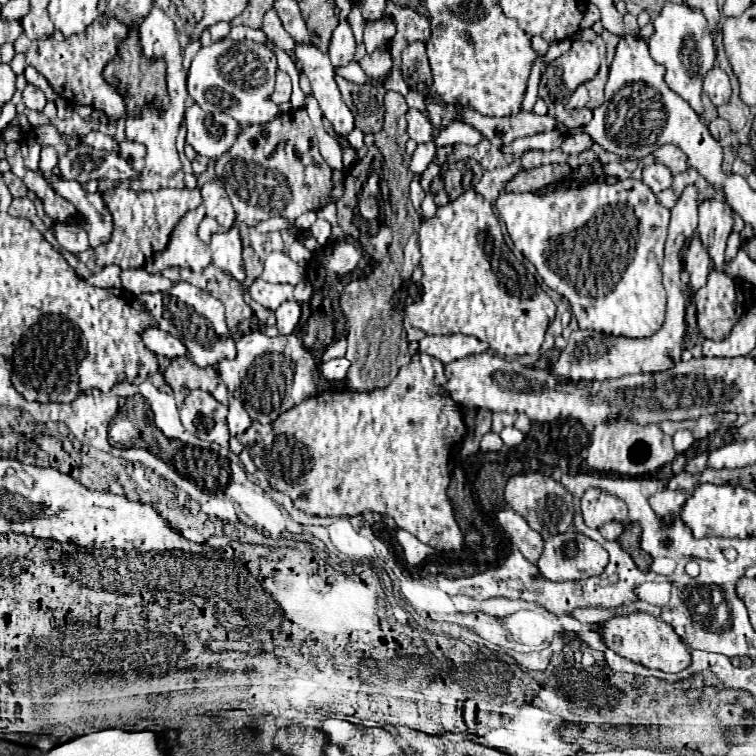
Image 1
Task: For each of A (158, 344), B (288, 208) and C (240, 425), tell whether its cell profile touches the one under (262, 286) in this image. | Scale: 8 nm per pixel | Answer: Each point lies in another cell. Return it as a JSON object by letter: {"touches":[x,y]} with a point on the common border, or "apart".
{"A":"apart","B":"apart","C":"apart"}

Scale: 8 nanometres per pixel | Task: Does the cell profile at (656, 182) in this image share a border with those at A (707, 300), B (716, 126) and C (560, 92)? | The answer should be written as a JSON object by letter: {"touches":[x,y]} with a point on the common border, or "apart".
{"A":"apart","B":"apart","C":"apart"}

